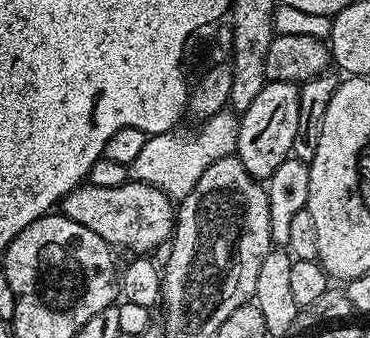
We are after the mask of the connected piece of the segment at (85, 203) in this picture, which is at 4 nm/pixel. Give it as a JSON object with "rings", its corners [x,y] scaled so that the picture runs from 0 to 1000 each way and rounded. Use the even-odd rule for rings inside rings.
{"rings":[[[359,536],[319,547],[314,559],[270,559],[270,547],[208,553],[168,592],[162,624],[205,654],[205,666],[249,678],[249,689],[295,719],[300,734],[362,743],[351,749],[416,749],[405,743],[468,698],[476,657],[473,592],[411,547]]]}

